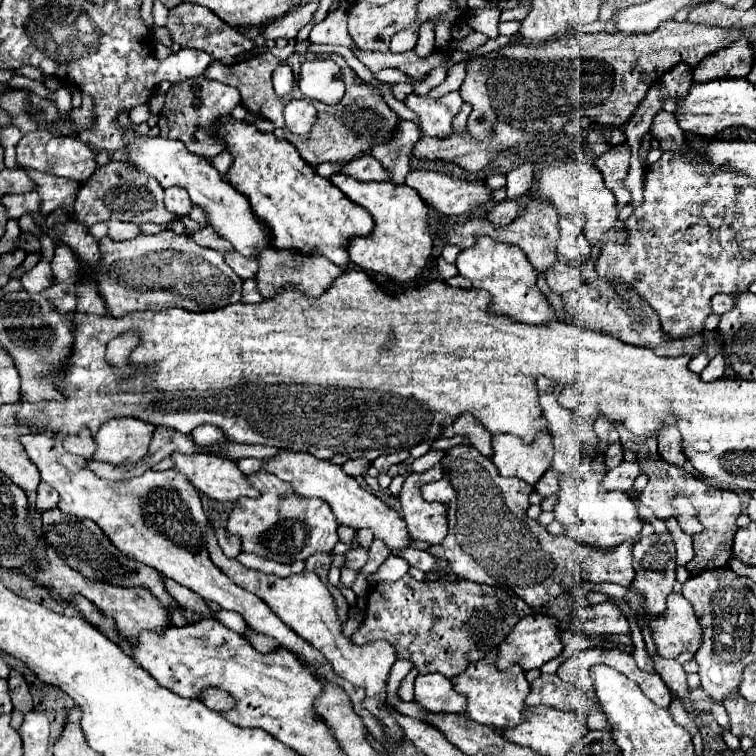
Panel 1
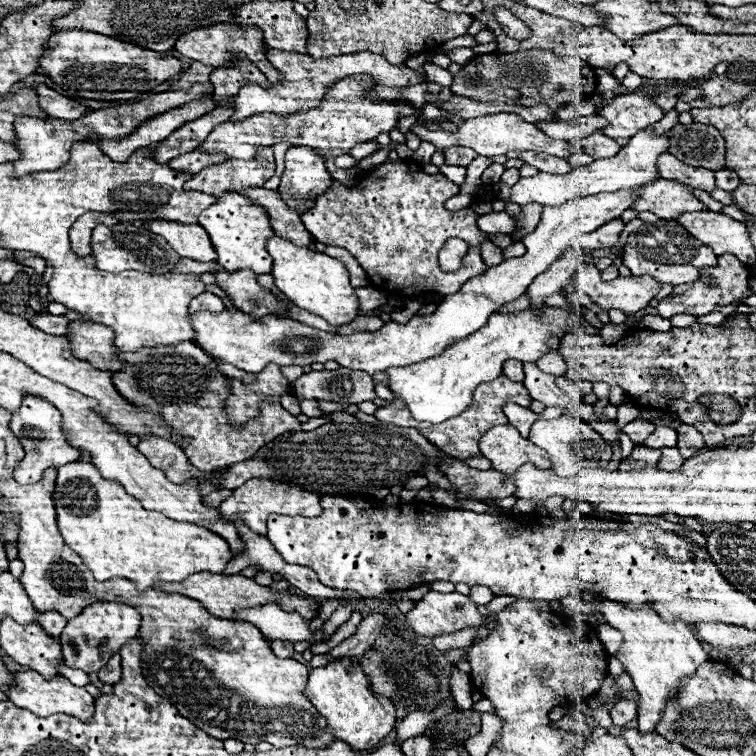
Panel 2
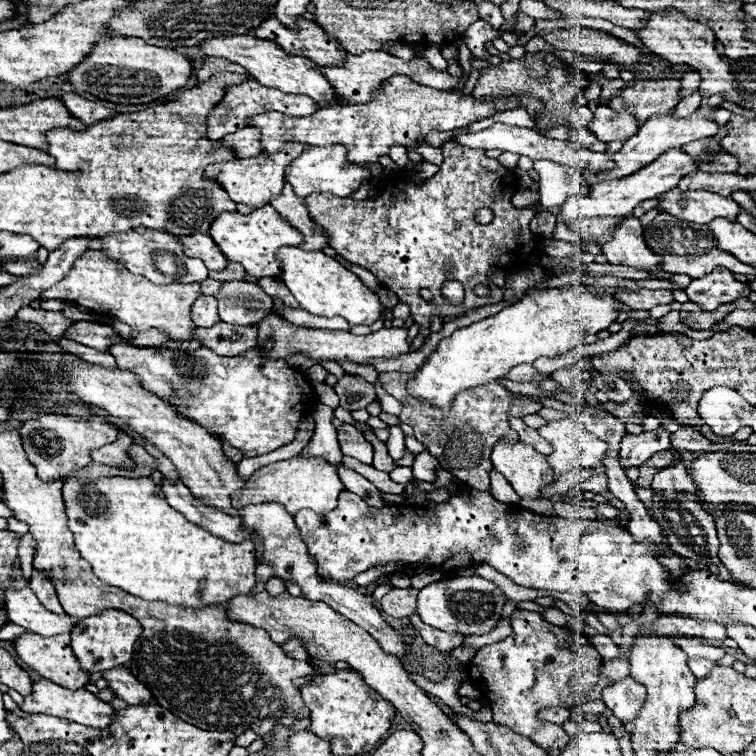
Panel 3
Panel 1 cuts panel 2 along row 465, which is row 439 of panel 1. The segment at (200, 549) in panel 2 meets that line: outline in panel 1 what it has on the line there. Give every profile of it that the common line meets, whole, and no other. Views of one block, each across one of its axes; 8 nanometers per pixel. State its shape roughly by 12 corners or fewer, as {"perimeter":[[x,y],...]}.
{"perimeter":[[88,430],[64,436],[64,448],[92,458],[94,438]]}

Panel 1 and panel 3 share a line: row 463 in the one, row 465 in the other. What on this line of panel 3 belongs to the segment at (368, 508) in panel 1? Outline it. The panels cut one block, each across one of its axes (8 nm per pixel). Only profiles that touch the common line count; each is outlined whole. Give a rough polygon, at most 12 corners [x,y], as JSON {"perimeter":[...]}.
{"perimeter":[[324,458],[256,470],[234,508],[278,502],[290,514],[336,508],[344,490]]}

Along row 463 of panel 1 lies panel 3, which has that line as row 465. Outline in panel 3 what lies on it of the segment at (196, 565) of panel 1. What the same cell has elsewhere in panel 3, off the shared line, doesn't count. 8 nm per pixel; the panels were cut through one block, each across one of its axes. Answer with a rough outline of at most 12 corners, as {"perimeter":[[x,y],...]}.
{"perimeter":[[42,414],[20,436],[44,482],[88,466],[118,430]]}

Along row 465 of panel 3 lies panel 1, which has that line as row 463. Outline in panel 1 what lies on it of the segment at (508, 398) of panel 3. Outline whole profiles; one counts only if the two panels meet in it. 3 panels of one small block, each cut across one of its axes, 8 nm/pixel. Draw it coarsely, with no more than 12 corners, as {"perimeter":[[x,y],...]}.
{"perimeter":[[472,444],[446,450],[446,560],[534,608],[572,578],[632,584],[632,542],[592,550],[526,516],[534,490]]}

